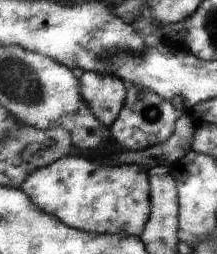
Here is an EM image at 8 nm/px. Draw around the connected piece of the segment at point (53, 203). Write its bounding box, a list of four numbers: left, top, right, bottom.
[20,155,151,237]

